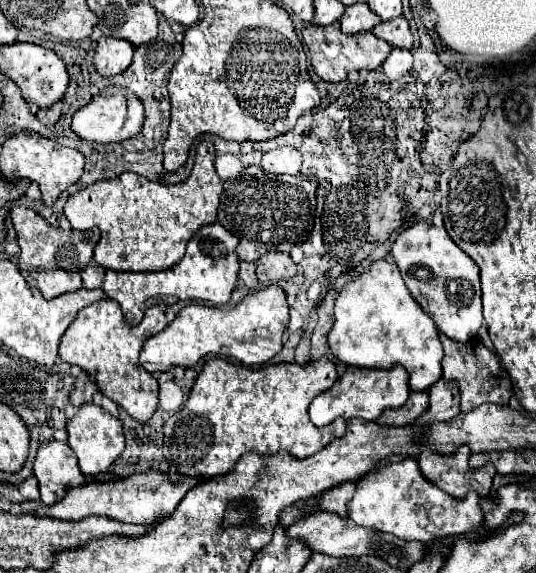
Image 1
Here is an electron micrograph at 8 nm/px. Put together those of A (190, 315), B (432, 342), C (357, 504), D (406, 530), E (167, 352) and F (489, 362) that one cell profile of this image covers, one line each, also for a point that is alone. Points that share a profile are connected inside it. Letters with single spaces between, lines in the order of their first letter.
A E
B
C D
F

